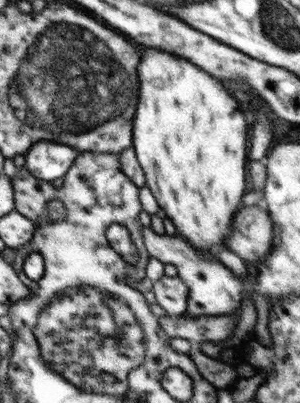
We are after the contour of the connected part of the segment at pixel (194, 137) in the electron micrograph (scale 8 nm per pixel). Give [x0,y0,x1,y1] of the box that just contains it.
[133,49,246,253]

